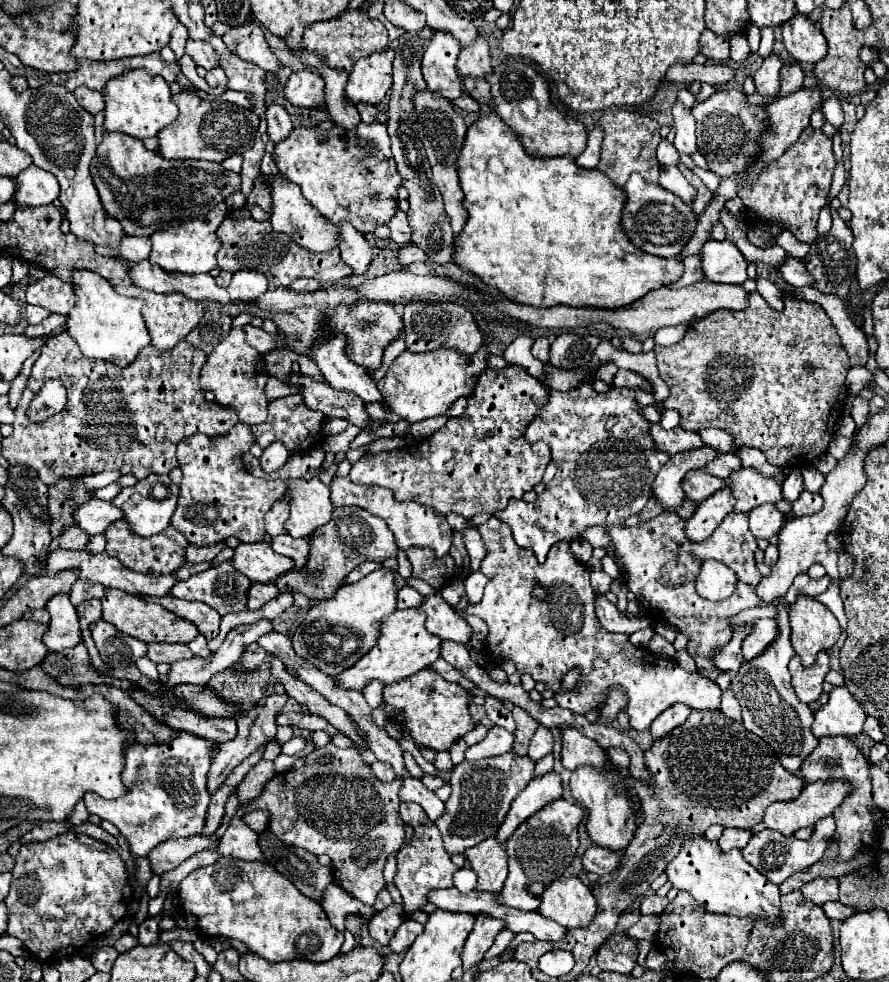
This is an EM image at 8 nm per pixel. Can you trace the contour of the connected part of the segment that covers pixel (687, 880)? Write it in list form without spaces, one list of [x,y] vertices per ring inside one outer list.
[[[705,837],[689,839],[681,853],[667,865],[665,873],[673,887],[689,891],[709,913],[727,913],[753,921],[763,919],[769,925],[779,923],[779,887],[767,883],[767,879],[743,859],[739,849],[723,853],[717,841],[707,841]]]

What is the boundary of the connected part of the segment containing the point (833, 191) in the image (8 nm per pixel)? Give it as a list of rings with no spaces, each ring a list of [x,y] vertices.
[[[841,159],[840,161],[837,162],[834,170],[832,185],[828,195],[829,200],[836,198],[842,186],[845,184],[845,181],[846,181],[846,173],[844,168],[844,162]]]

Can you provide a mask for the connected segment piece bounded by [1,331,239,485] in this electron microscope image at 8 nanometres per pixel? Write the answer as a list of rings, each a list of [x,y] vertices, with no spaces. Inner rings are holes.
[[[67,331],[57,335],[55,339],[49,339],[41,347],[41,357],[35,361],[31,377],[27,381],[27,387],[21,395],[21,401],[15,409],[15,421],[13,421],[13,433],[9,437],[3,437],[1,441],[1,455],[11,463],[25,463],[33,467],[41,481],[47,485],[53,485],[61,477],[75,477],[83,473],[101,473],[101,471],[121,471],[133,473],[137,479],[145,479],[147,475],[167,475],[173,467],[177,467],[175,447],[181,439],[203,433],[207,437],[225,435],[233,425],[239,423],[237,413],[233,409],[227,409],[215,401],[205,399],[205,391],[199,387],[199,371],[205,363],[207,355],[201,349],[195,349],[187,341],[179,341],[169,351],[161,351],[155,347],[145,347],[137,361],[129,367],[119,367],[111,361],[87,361],[79,353],[79,347],[71,337],[67,337]],[[56,378],[62,381],[67,389],[67,407],[55,415],[51,421],[45,421],[45,425],[35,425],[27,419],[25,411],[29,407],[29,401],[35,397],[35,393],[41,389],[41,385],[47,379]],[[133,425],[137,429],[137,439],[131,435],[127,445],[121,447],[119,435],[125,427]]]

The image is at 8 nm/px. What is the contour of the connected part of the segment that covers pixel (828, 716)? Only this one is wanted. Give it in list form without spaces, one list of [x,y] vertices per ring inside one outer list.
[[[843,685],[843,687],[835,687],[829,693],[829,703],[815,713],[815,721],[811,729],[815,737],[825,737],[825,735],[855,737],[863,733],[865,719],[867,719],[865,711]]]

